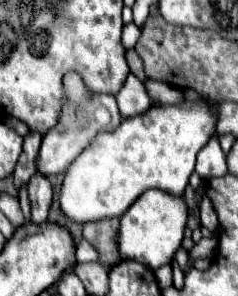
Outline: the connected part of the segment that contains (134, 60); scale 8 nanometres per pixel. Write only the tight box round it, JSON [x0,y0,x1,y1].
[126,49,146,81]

